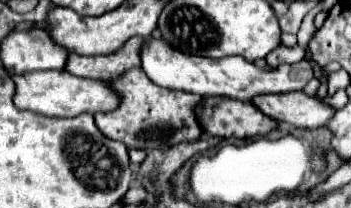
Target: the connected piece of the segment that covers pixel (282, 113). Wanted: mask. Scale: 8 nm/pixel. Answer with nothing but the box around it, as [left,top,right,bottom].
[254,92,334,128]

